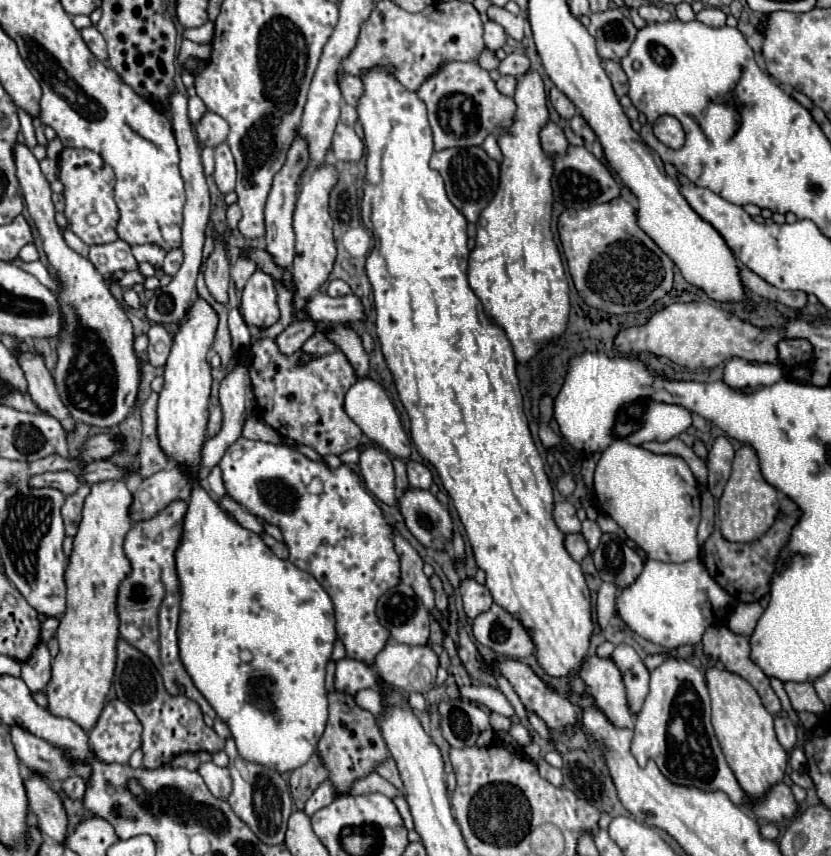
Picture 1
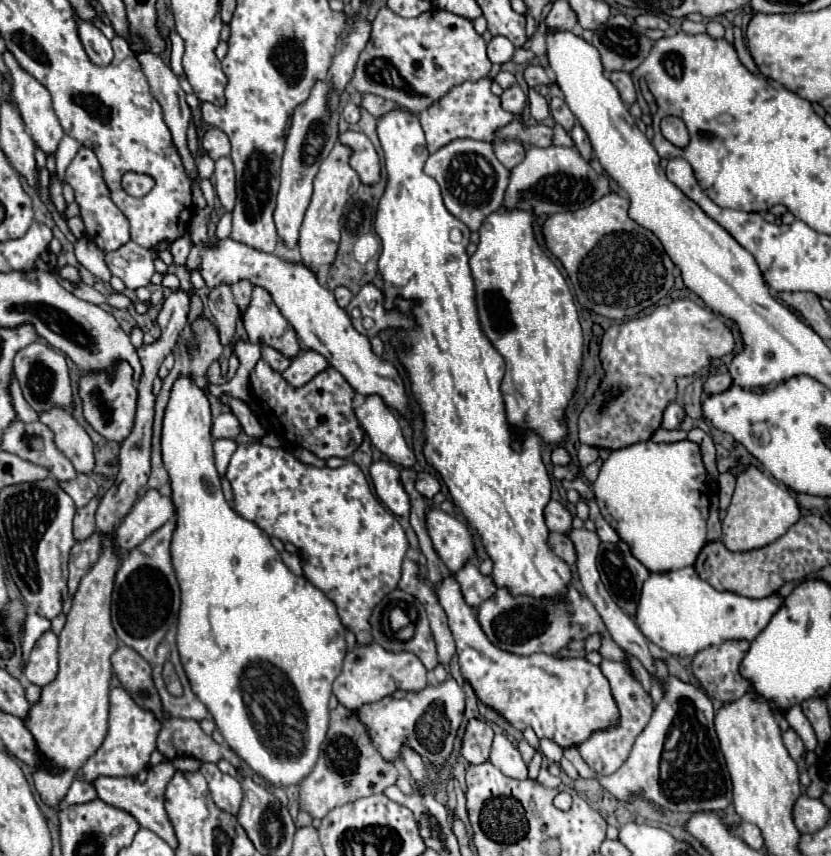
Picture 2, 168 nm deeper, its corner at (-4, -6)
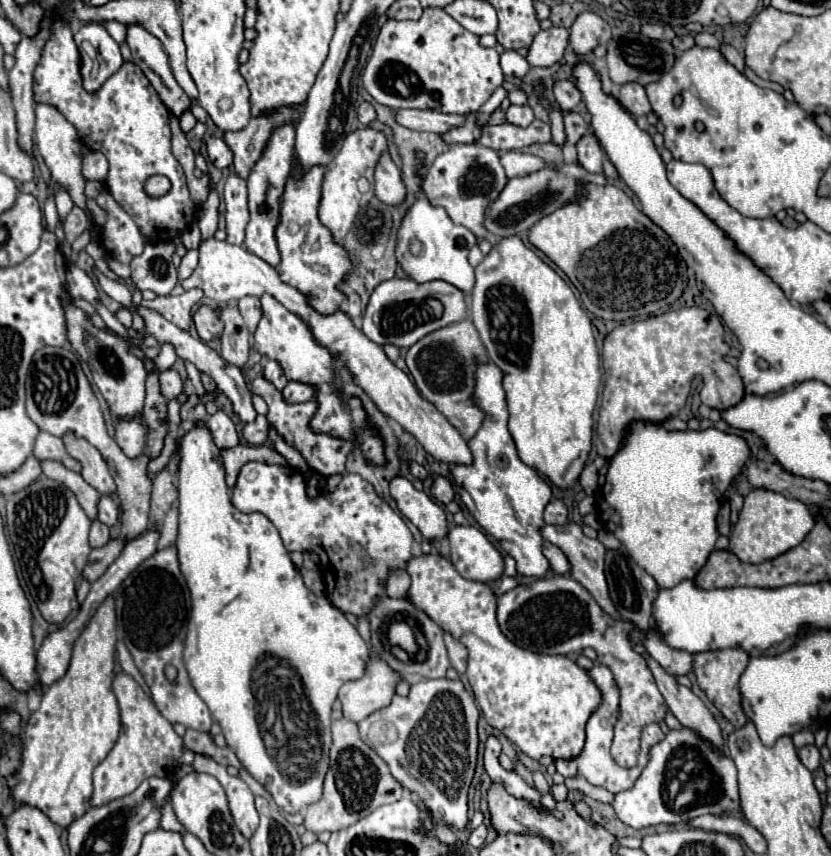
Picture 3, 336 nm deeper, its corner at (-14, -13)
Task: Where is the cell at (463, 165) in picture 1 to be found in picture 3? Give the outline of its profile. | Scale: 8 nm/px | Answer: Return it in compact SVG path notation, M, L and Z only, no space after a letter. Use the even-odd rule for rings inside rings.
M479 143L453 145L449 151L441 153L433 161L433 165L429 167L423 179L423 191L431 205L443 207L447 215L453 219L453 223L467 227L473 235L483 237L493 245L497 243L497 237L491 237L491 233L483 229L483 213L487 205L491 205L495 197L499 197L505 185L507 185L507 177L503 165L499 163L499 153Z

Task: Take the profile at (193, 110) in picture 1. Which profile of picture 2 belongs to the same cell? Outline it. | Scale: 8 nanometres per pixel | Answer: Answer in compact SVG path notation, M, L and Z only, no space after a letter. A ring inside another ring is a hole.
M195 154L195 162L197 162L197 170L201 174L201 178L211 178L213 176L213 168L215 168L215 162L207 156L207 154Z

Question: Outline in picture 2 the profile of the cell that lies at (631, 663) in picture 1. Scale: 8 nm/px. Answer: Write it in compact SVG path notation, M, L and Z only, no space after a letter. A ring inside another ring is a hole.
M603 660L601 662L601 670L607 676L611 690L613 690L613 698L617 698L617 706L621 712L621 724L609 730L601 730L597 734L593 734L593 738L589 738L587 742L583 742L579 746L579 752L583 756L583 760L601 776L609 776L613 774L629 756L629 750L633 746L633 740L639 736L639 732L645 728L645 724L651 718L653 712L653 700L651 696L645 692L645 688L641 686L641 682L633 676L631 668L625 662L613 662L613 660Z

